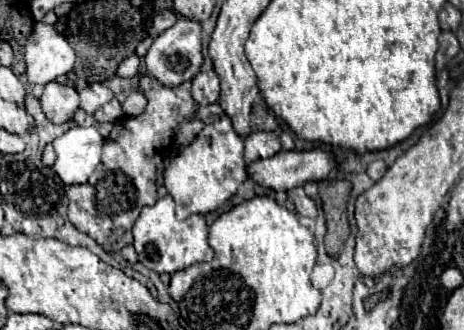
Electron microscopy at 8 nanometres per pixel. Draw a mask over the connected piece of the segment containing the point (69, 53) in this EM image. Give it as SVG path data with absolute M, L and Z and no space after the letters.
M36 22L26 44L26 78L30 84L48 84L74 68L76 54L54 26Z

